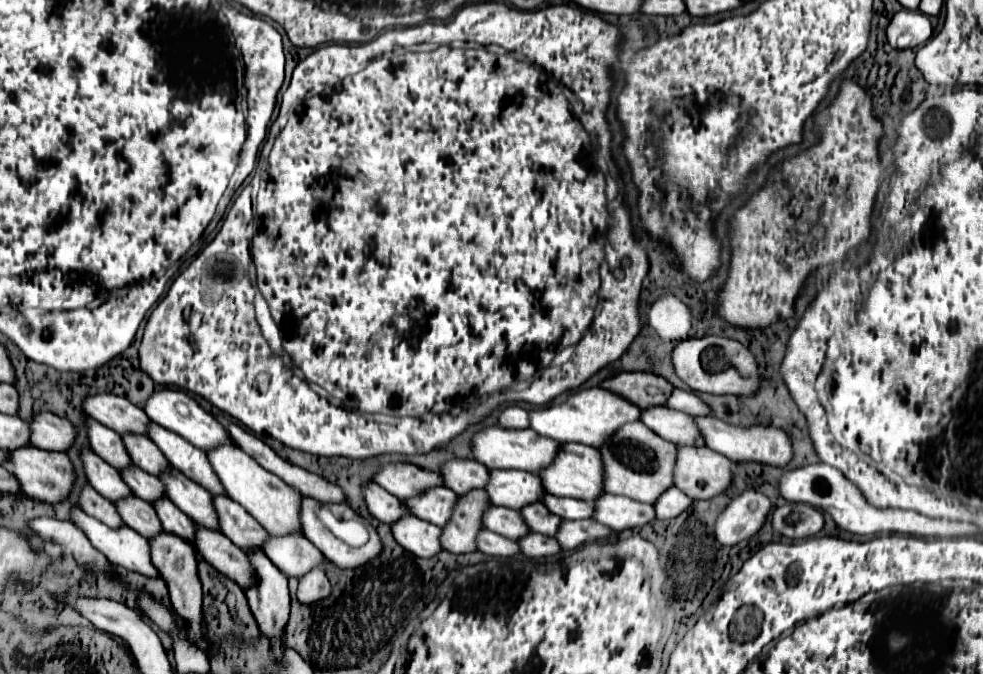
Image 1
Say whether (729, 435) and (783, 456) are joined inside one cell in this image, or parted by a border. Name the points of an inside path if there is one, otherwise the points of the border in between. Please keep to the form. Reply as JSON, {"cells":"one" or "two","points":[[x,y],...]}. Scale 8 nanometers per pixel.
{"cells":"one","points":[[766,453]]}

